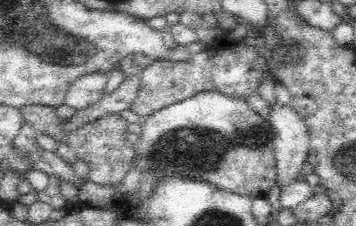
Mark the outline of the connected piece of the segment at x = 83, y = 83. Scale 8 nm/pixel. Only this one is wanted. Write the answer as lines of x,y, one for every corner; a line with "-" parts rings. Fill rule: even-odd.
106,73
86,74
78,78
66,92
64,106
80,111
99,102
104,96
103,91
107,81

